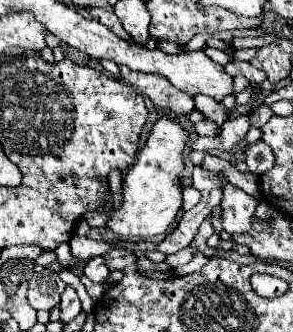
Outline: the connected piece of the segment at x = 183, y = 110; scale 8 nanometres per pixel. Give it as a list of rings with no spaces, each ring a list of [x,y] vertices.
[[[120,67],[120,75],[126,85],[134,87],[140,95],[150,97],[150,101],[156,107],[172,111],[178,117],[194,111],[192,97],[186,95],[184,91],[178,91],[176,87],[170,87],[170,83],[166,83],[166,79],[162,79],[162,75],[136,73],[136,71],[130,71],[128,67]]]

